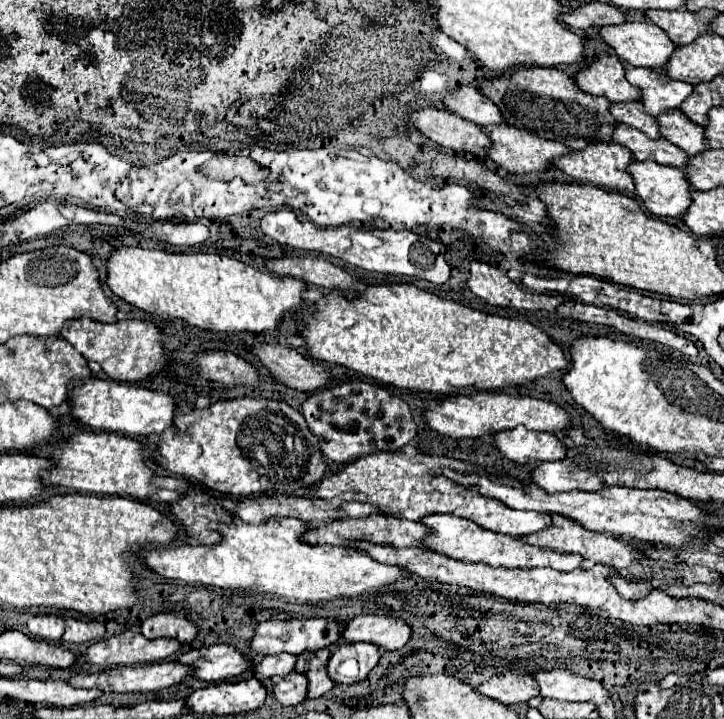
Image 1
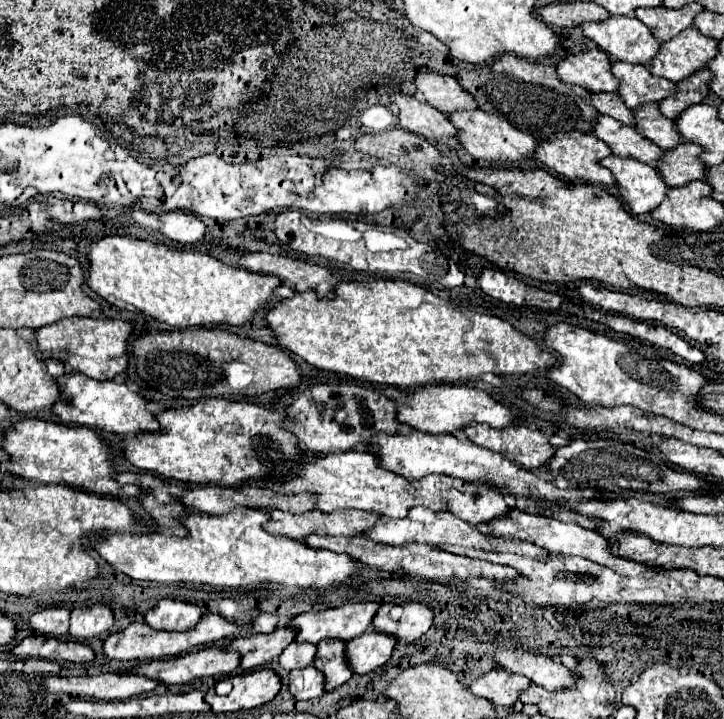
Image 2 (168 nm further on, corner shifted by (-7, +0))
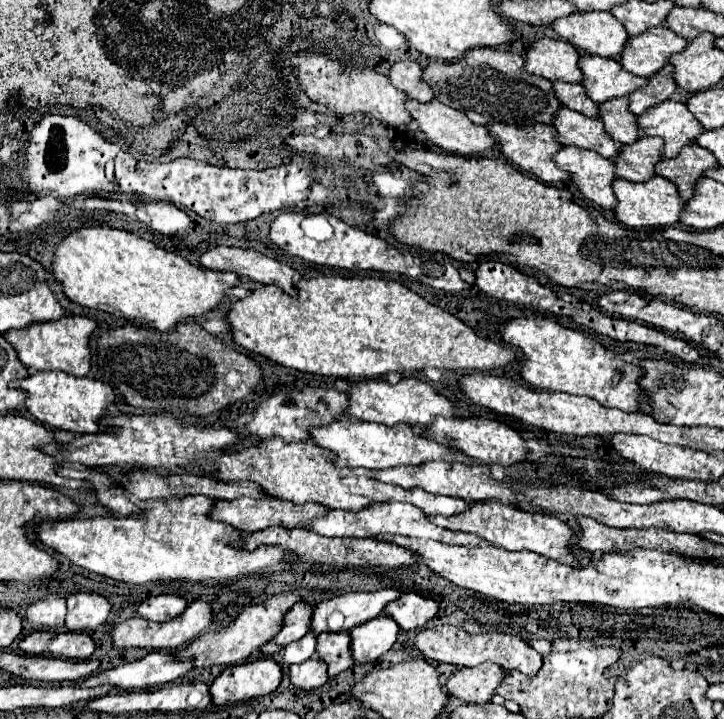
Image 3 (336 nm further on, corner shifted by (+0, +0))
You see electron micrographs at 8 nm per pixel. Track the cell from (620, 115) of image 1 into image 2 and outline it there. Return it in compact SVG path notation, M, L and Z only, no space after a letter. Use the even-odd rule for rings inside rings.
M592 93L592 105L602 115L610 115L624 125L636 127L636 123L632 123L632 111L628 107L624 107L624 101L620 101L620 97L616 93Z

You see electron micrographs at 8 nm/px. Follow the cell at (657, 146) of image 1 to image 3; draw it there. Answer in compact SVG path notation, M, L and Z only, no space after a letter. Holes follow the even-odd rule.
M567 107L557 111L557 121L553 121L553 127L557 129L557 141L561 145L575 145L581 149L597 151L607 159L613 159L621 147L605 133L599 119L585 117Z

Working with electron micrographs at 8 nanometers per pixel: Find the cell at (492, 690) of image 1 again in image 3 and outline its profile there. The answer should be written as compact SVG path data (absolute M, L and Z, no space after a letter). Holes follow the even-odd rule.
M493 663L457 669L445 683L449 695L467 703L487 703L503 679L503 669Z

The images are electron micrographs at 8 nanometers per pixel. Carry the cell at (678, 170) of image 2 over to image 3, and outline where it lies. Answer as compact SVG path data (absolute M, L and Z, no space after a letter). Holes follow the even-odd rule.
M641 135L637 141L623 145L613 159L617 167L617 177L629 181L647 181L655 177L655 163L661 159L663 139Z

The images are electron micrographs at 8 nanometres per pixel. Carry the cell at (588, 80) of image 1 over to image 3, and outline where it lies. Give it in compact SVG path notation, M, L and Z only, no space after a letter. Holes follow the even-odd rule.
M537 39L525 53L525 71L545 77L549 81L561 79L567 83L581 83L581 69L577 67L579 53L567 41Z

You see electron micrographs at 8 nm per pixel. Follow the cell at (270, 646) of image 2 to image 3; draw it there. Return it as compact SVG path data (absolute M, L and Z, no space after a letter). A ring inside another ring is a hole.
M299 601L287 615L285 615L285 625L279 631L279 635L275 635L271 639L271 655L279 653L283 647L287 647L289 643L301 639L305 633L309 633L309 623L311 623L311 615L313 615L313 607L305 601Z

